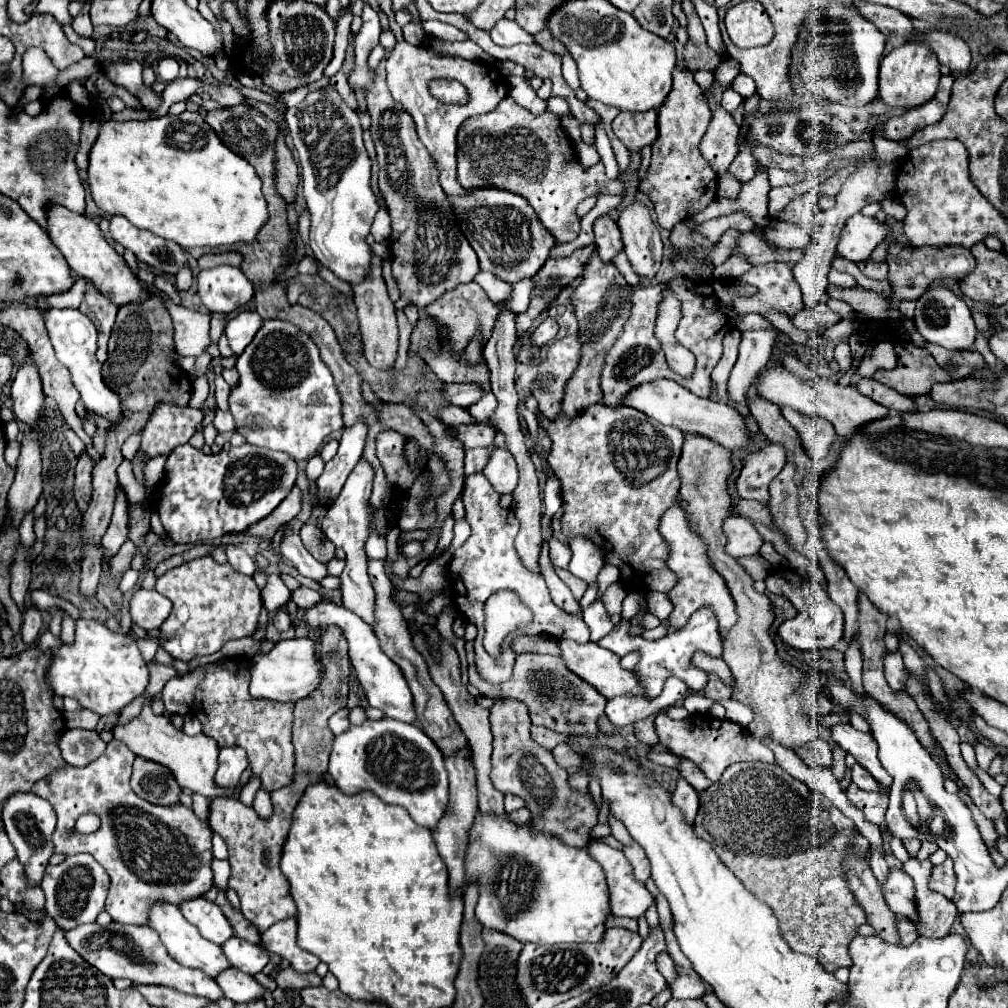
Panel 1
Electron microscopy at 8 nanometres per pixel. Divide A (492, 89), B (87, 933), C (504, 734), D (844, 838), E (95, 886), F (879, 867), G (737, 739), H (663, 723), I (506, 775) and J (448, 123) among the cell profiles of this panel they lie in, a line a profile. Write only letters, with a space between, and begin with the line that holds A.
A J
B
C I
D
E
F
G H

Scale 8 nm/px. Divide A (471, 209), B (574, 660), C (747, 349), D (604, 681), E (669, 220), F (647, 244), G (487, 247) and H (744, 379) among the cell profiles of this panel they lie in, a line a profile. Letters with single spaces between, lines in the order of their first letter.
A G
B D
C H
E
F

